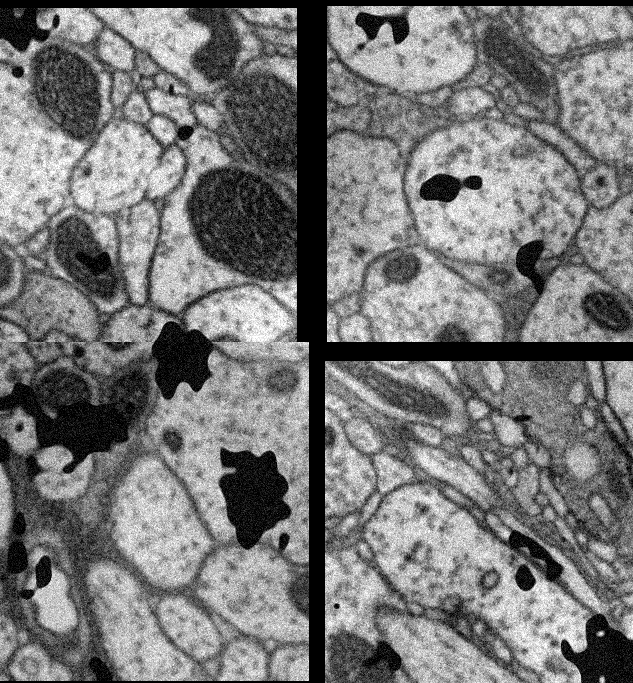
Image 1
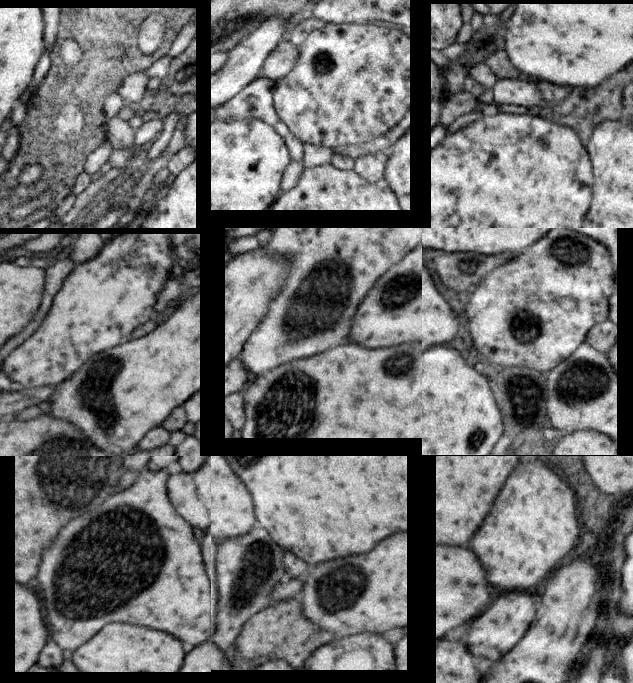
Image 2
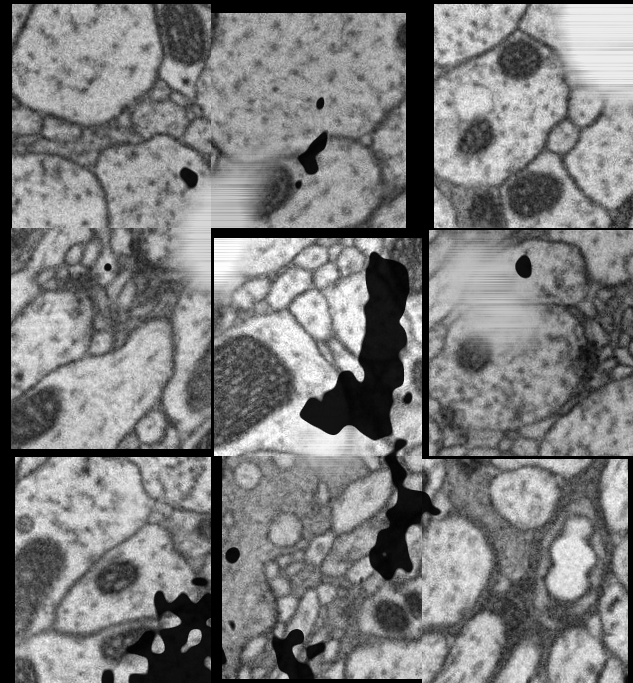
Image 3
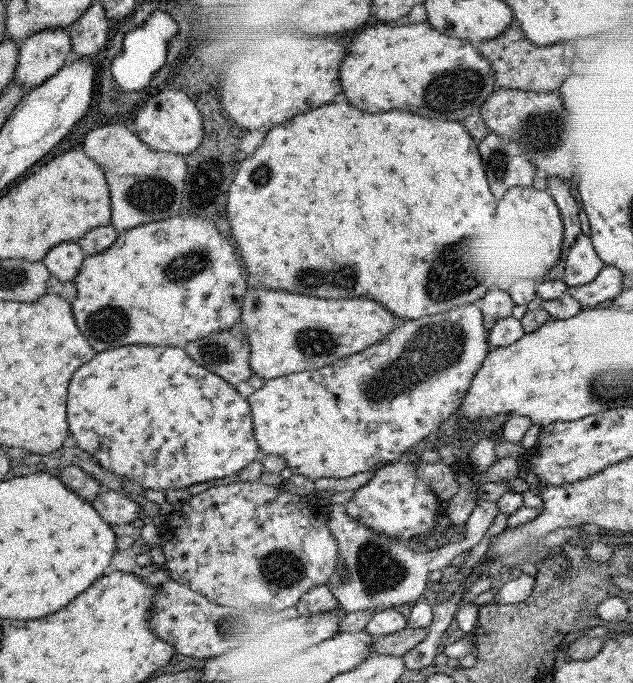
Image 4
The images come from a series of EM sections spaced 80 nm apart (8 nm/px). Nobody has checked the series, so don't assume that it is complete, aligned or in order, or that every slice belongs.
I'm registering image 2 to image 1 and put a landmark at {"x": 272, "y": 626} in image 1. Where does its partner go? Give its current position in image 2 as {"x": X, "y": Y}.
{"x": 389, "y": 613}

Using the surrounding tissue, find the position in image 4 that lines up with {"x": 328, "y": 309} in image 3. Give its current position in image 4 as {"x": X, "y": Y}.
{"x": 563, "y": 255}

